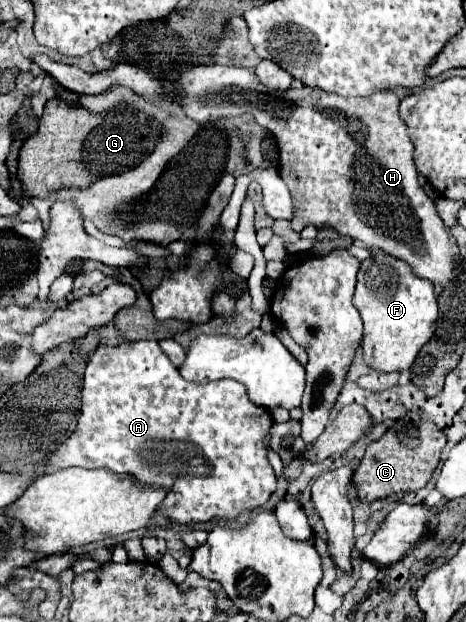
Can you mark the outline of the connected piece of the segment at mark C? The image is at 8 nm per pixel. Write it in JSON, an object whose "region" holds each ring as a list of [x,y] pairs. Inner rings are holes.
{"region":[[[408,411],[404,417],[396,419],[378,441],[368,445],[366,455],[362,457],[352,479],[358,499],[362,503],[372,503],[394,493],[422,489],[436,469],[444,445],[446,435],[436,427],[436,423],[432,423],[424,413]]]}

